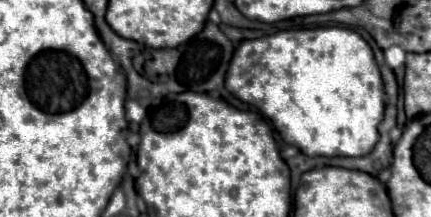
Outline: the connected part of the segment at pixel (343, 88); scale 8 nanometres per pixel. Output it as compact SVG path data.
M290 29L262 39L242 41L230 61L226 89L240 101L256 107L272 121L288 145L298 147L310 157L362 157L378 141L378 125L384 117L384 85L370 45L352 29Z

